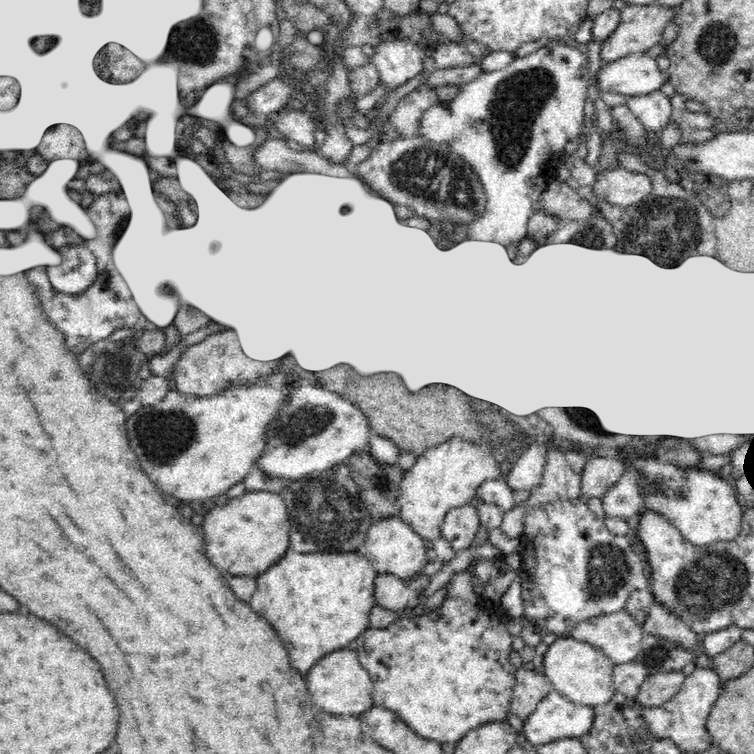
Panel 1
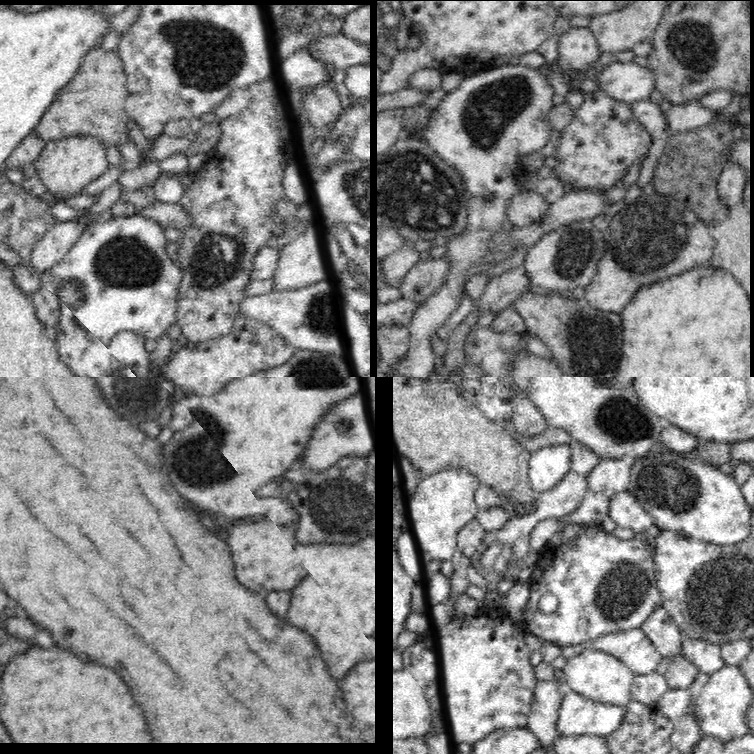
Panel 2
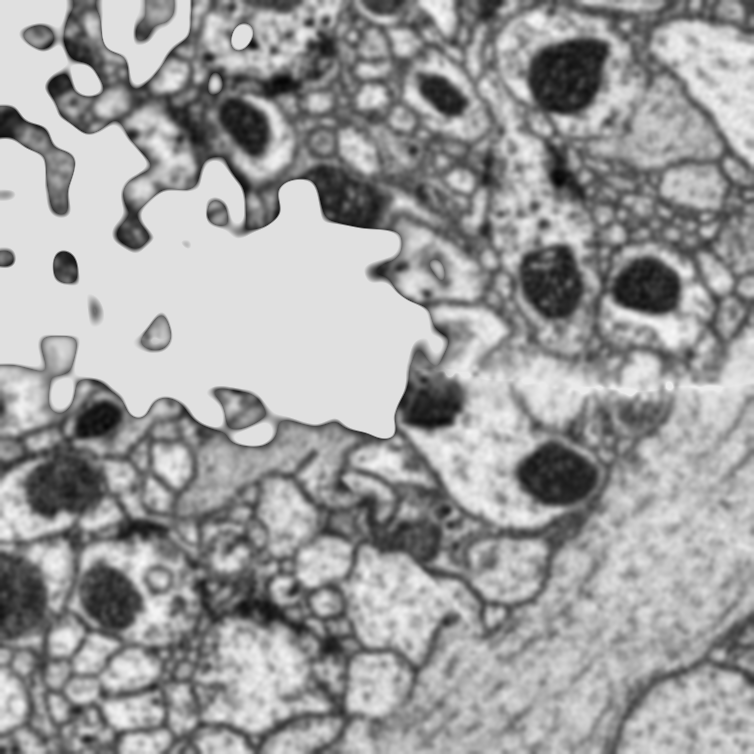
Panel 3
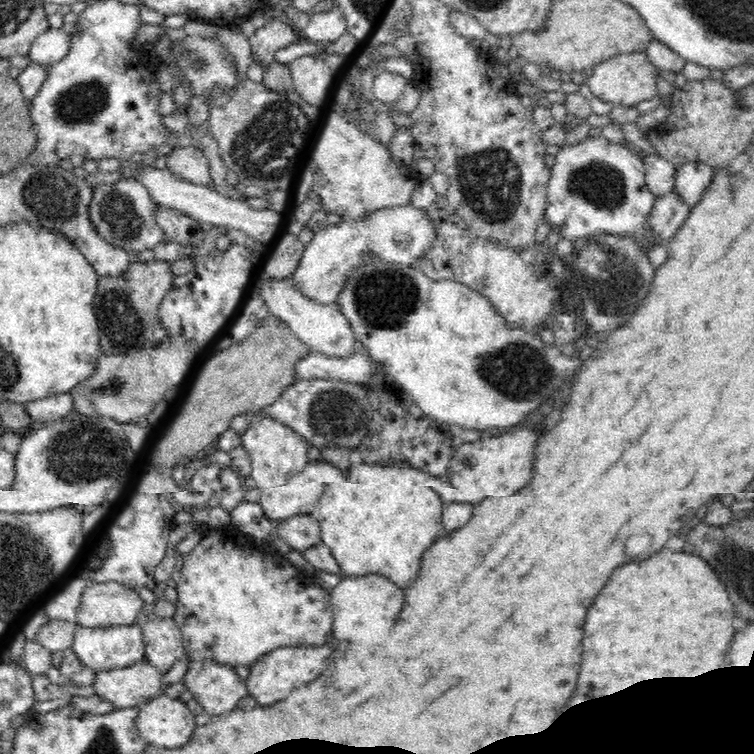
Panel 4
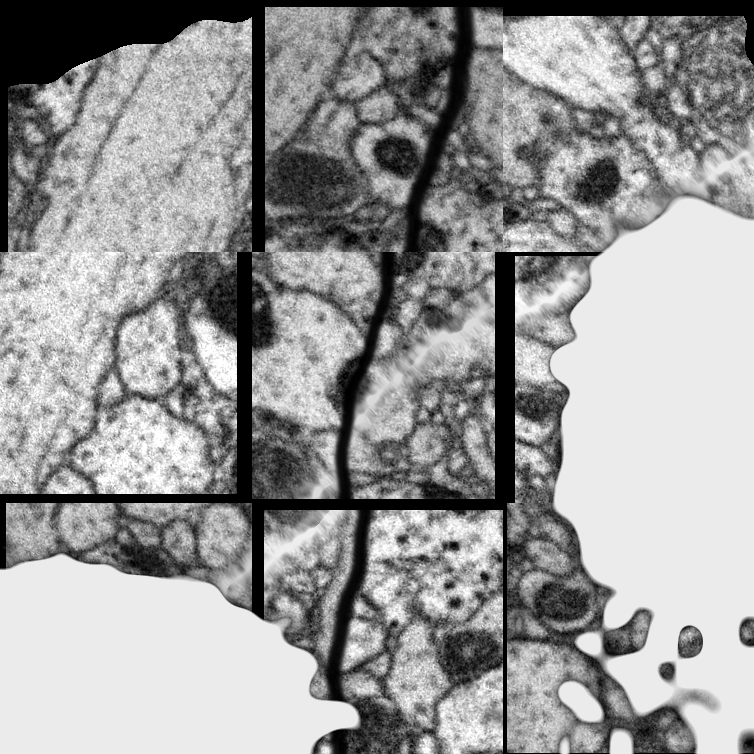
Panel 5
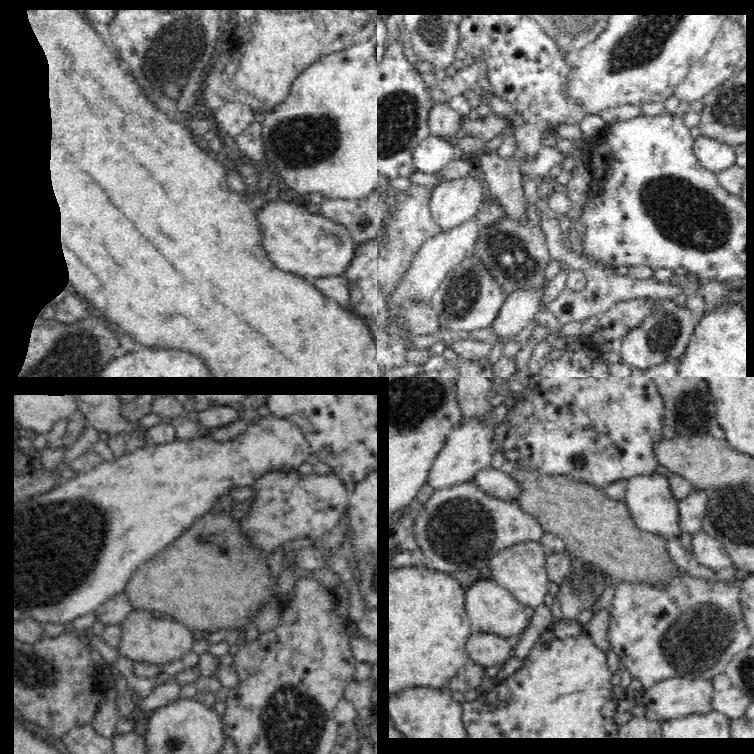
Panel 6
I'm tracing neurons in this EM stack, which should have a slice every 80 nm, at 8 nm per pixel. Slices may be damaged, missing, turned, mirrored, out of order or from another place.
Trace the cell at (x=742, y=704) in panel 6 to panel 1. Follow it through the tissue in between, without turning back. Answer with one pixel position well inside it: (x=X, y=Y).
(x=618, y=636)

